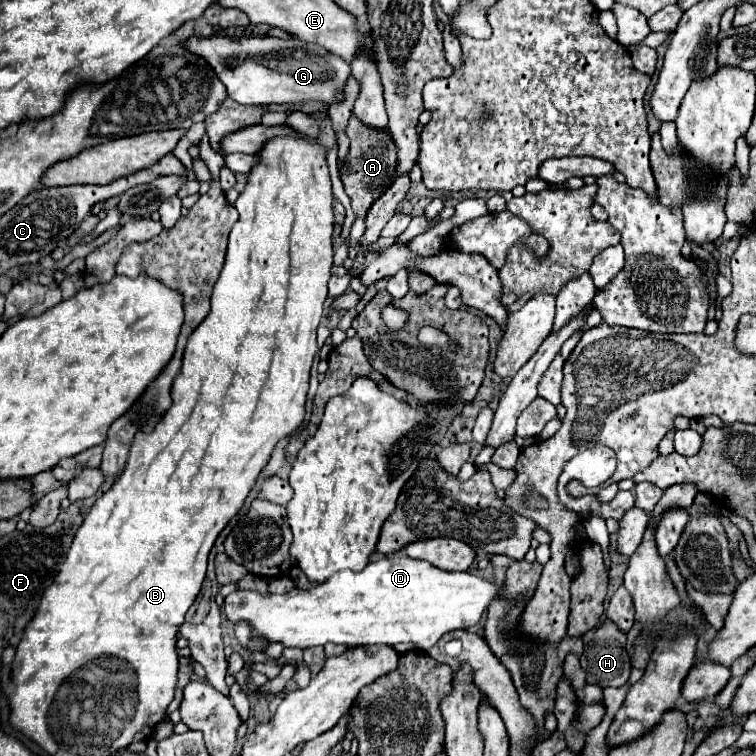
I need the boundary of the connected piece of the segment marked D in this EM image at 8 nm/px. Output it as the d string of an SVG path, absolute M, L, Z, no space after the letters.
M390 554L390 556L384 556L380 560L374 560L370 562L362 572L352 572L352 570L342 570L338 574L332 574L324 584L318 584L318 586L312 586L308 590L290 590L286 594L258 594L258 592L250 592L250 590L236 590L232 594L228 594L224 598L224 614L226 618L232 622L232 624L238 624L238 622L246 622L250 626L250 640L248 640L248 650L252 652L262 652L266 650L268 644L282 644L282 646L296 646L296 648L312 648L312 646L324 646L328 642L334 642L334 644L346 644L348 648L352 646L366 646L366 644L398 644L398 642L410 642L414 644L418 650L428 650L432 648L446 632L452 632L452 630L458 630L458 628L470 628L474 626L480 616L488 610L490 602L494 600L494 596L498 596L498 586L492 584L490 580L484 580L484 578L478 578L470 572L442 572L440 568L424 562L424 560L414 560L414 558L408 558L406 554Z

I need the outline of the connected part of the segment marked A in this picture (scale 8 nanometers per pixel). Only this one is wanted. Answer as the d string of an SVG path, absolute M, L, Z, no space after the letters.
M356 116L350 118L348 126L346 126L346 134L352 142L352 150L350 150L350 174L342 174L342 182L344 182L344 190L352 200L352 212L358 218L366 218L368 208L372 206L372 202L386 190L386 184L392 184L394 178L394 164L396 164L396 148L394 142L388 134L388 130L374 130L364 126Z

